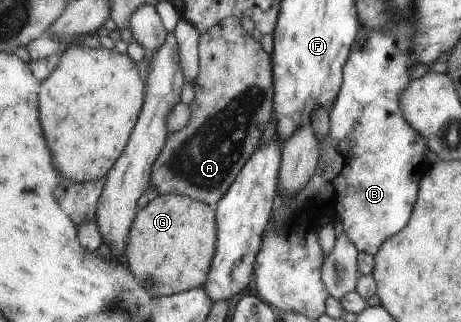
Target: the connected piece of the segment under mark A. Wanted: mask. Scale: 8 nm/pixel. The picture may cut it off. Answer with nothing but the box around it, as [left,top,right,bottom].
[150,17,273,205]

